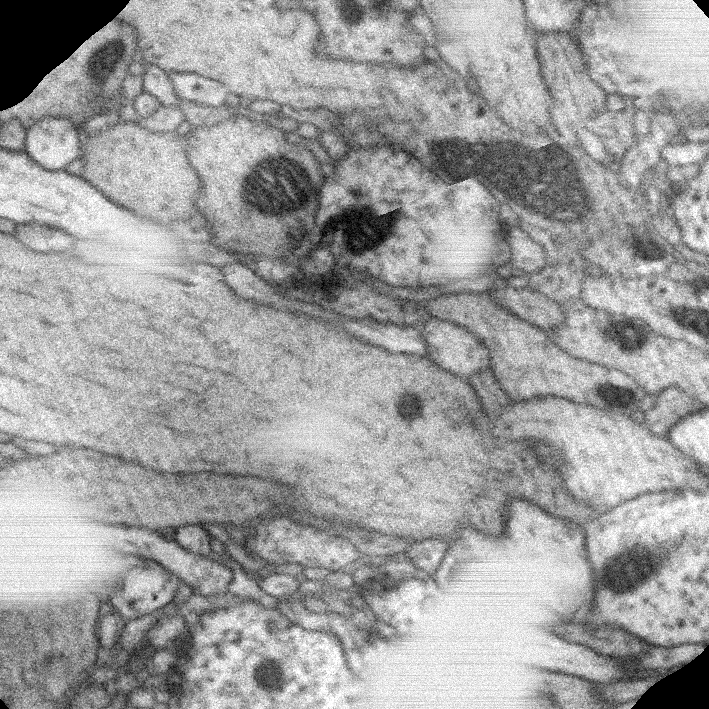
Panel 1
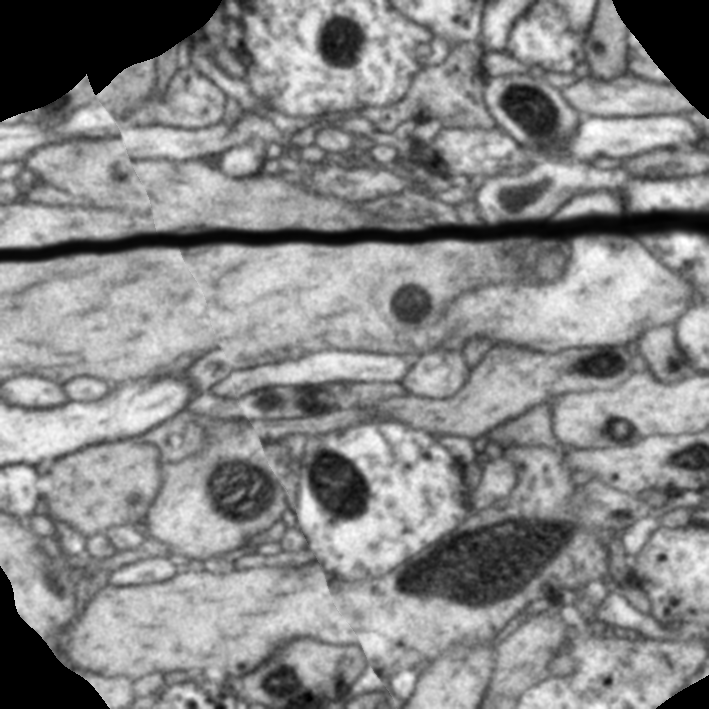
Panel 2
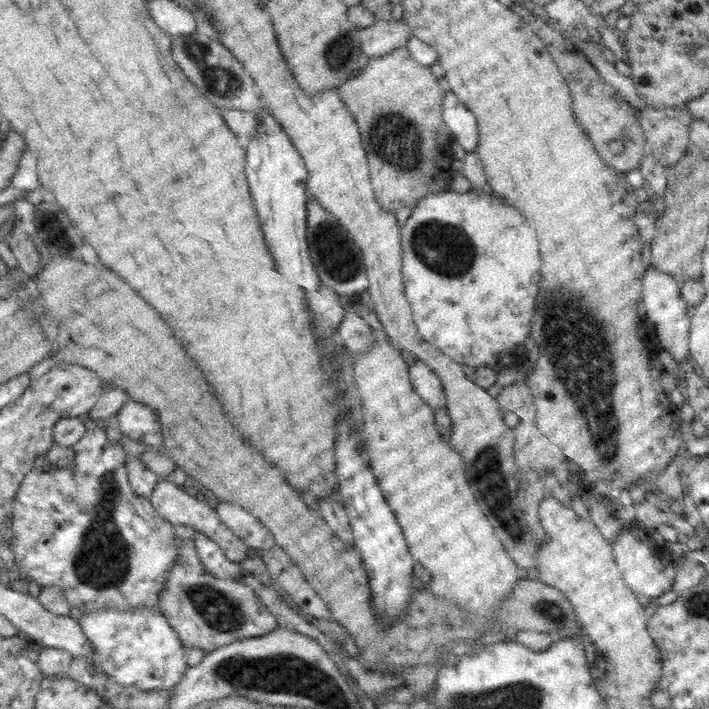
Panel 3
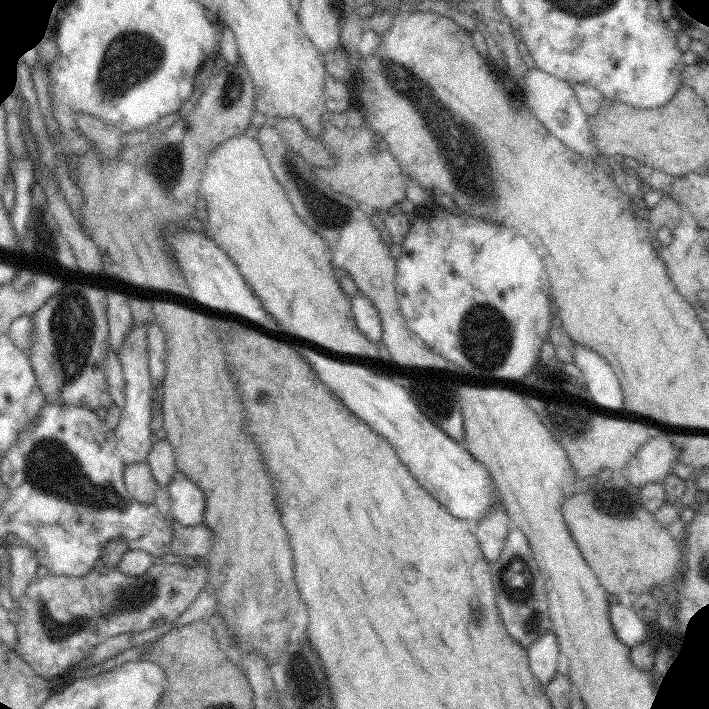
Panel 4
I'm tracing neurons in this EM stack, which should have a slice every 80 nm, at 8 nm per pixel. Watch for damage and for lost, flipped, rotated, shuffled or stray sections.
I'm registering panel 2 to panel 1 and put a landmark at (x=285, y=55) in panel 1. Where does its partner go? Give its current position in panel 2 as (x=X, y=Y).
(x=226, y=621)

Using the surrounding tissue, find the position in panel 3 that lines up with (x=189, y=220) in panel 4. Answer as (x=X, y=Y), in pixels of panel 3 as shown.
(x=412, y=579)

